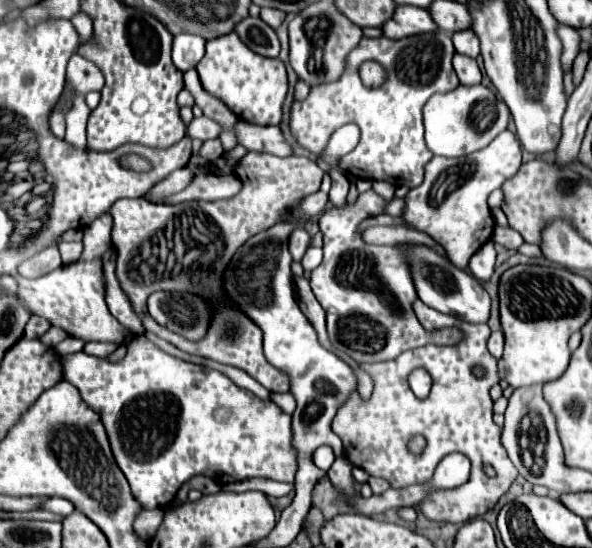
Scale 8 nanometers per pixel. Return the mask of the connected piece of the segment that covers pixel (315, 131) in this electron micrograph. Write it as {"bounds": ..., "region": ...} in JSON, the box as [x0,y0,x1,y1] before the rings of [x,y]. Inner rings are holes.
{"bounds":[291,31,459,189],"region":[[[445,31],[421,33],[399,41],[379,37],[363,37],[359,45],[347,57],[347,69],[335,83],[313,87],[305,101],[295,101],[291,107],[291,131],[299,145],[321,155],[327,139],[335,129],[347,123],[357,123],[361,129],[361,141],[357,149],[341,159],[341,169],[359,179],[387,181],[395,187],[407,185],[409,189],[421,185],[423,169],[433,157],[423,141],[423,117],[421,109],[435,93],[449,93],[459,85],[453,71],[453,43]],[[363,61],[377,61],[385,67],[389,79],[381,91],[365,91],[355,69]]]}

